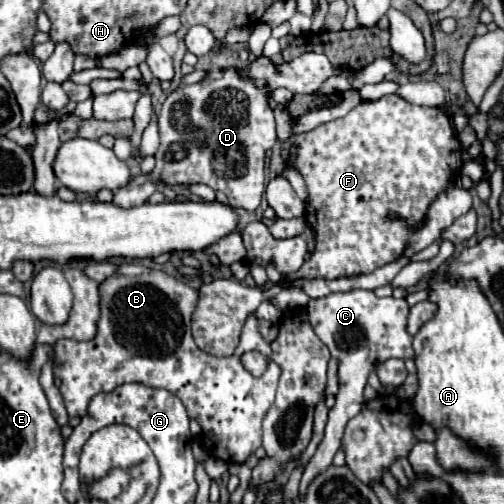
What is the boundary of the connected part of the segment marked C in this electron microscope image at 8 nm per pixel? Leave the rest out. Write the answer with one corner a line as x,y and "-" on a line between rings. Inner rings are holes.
352,290
344,294
328,294
318,300
310,300
306,306
308,320
316,332
316,336
328,346
330,354
340,360
338,368
338,378
340,378
340,392
336,394
336,406
328,414
324,438
308,462
300,488
308,486
320,470
326,470
332,464
332,458
336,450
342,444
342,436
346,430
348,420
360,414
364,406
364,396
362,390
366,386
368,374
384,360
388,358
414,358
412,352
412,336
406,332
406,316
408,316
408,304
404,298
378,298
370,290

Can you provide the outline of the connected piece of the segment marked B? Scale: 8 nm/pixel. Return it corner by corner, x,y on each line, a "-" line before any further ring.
120,264
114,276
106,278
100,284
100,318
98,332
90,341
76,341
62,338
56,342
56,362
54,376
62,380
60,394
64,396
64,404
70,416
82,418
86,414
86,406
98,392
112,392
116,386
126,382
140,382
152,388
166,388
176,394
188,410
190,418
196,418
202,426
204,446
212,458
220,458
228,464
244,462
260,444
262,444
262,420
268,408
274,402
276,386
280,378
280,366
276,362
268,364
268,370
262,378
254,378
248,370
244,370
240,356
246,350
258,350
264,356
270,356
270,346
262,340
258,332
258,320
250,314
244,324
240,344
236,352
228,358
216,358
202,352
190,334
190,316
196,304
196,290
180,282
176,276
166,274
164,270
154,270
140,264

